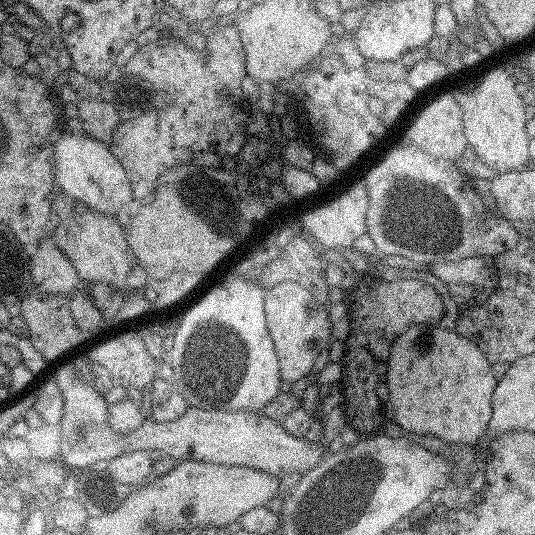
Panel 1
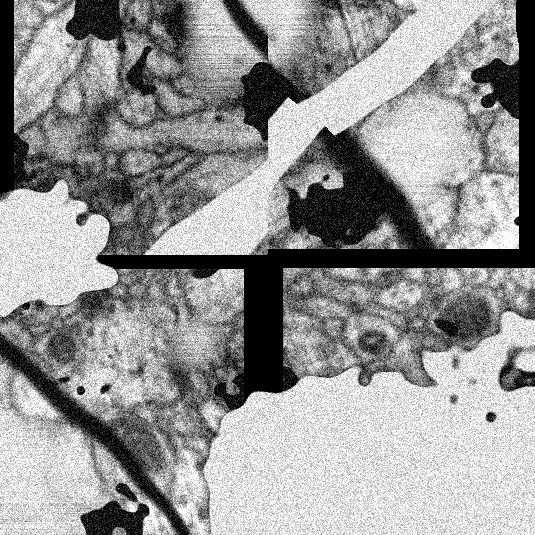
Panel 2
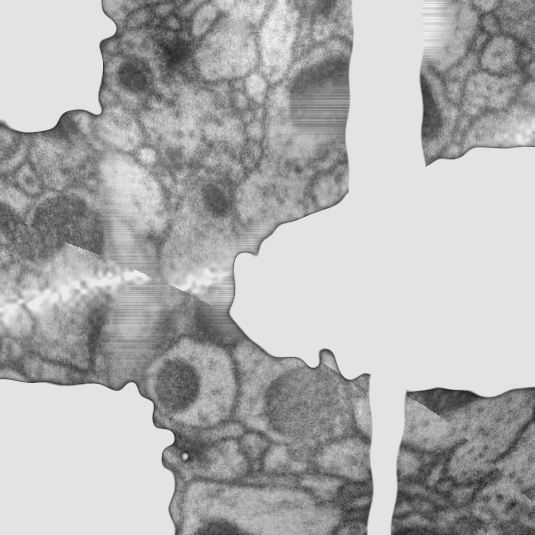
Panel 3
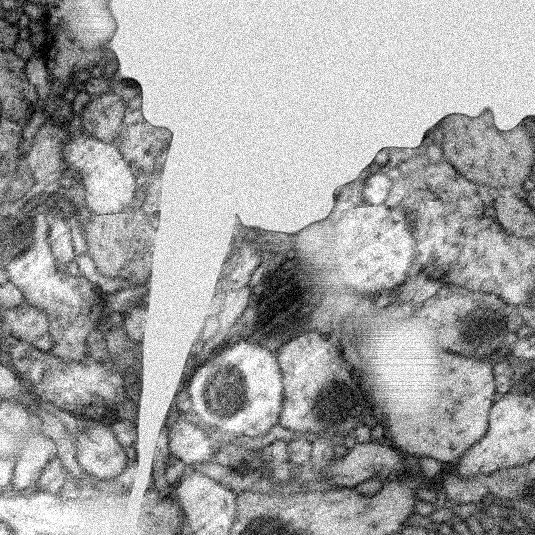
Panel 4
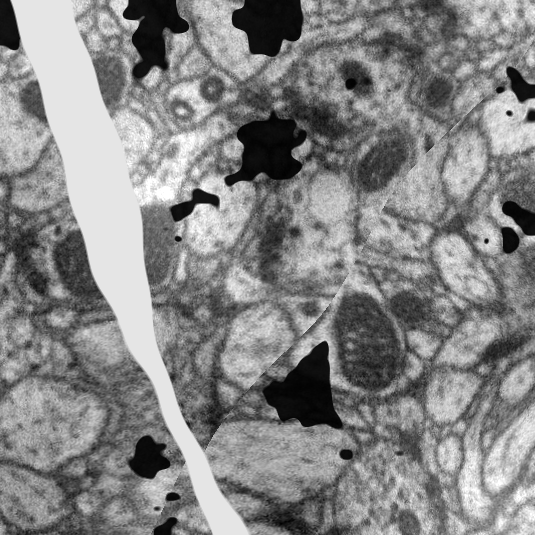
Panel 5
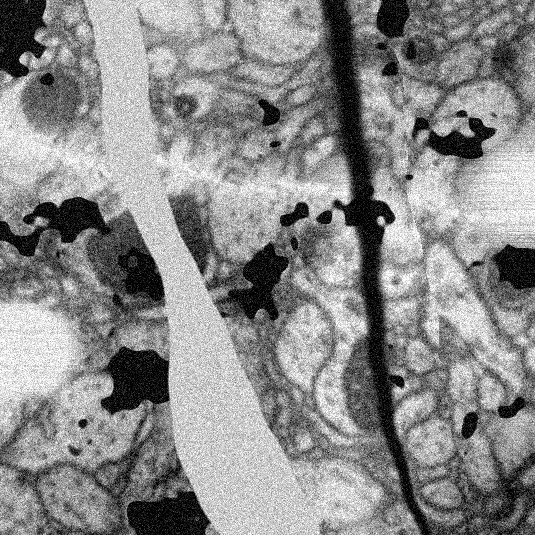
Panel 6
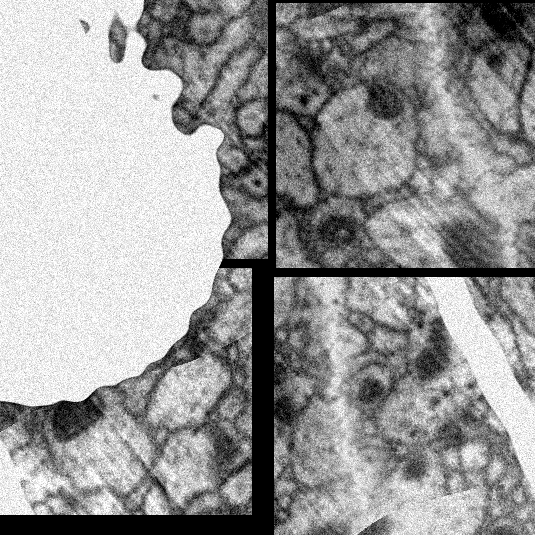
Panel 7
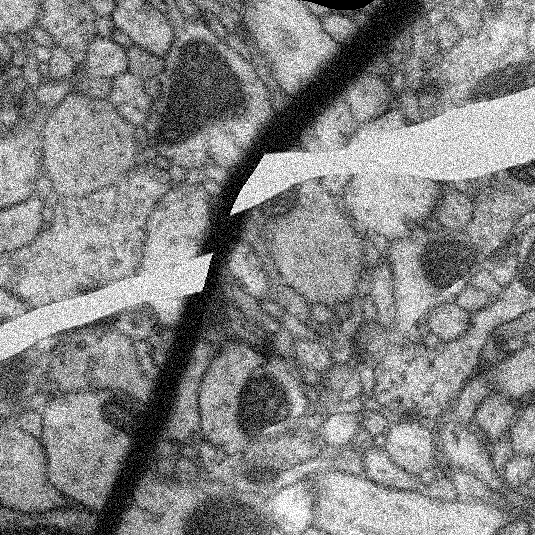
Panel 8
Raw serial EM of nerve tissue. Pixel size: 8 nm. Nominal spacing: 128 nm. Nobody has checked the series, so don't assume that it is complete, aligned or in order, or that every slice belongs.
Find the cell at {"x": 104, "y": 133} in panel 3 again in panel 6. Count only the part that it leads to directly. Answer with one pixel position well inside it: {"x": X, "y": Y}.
{"x": 458, "y": 66}

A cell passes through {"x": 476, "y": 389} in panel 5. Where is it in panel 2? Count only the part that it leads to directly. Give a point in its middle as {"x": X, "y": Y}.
{"x": 138, "y": 108}

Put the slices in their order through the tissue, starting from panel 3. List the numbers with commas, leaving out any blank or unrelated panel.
3, 4, 8, 7, 1, 2, 6, 5

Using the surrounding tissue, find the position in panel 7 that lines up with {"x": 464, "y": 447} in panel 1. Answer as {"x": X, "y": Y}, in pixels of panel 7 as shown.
{"x": 338, "y": 202}

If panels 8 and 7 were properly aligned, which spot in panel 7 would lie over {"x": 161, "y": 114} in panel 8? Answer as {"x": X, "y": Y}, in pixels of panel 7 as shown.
{"x": 396, "y": 394}

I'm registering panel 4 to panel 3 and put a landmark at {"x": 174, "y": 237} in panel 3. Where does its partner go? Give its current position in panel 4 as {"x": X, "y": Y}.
{"x": 106, "y": 227}

